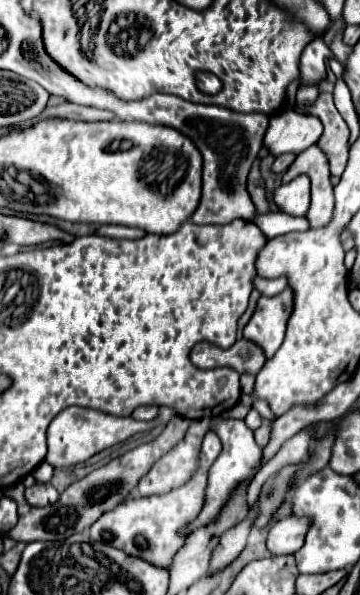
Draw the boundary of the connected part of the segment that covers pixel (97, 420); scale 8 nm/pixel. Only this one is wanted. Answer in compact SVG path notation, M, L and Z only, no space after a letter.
M70 406L64 412L60 412L48 426L48 456L46 456L46 462L52 464L54 468L68 468L68 466L86 462L94 454L98 454L98 452L102 452L102 450L130 438L136 432L149 431L158 424L166 424L172 416L174 416L172 410L162 408L158 420L145 422L134 420L134 418L120 418L120 416L104 414L104 412L90 410L90 408Z

